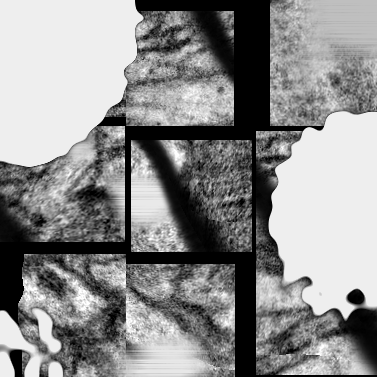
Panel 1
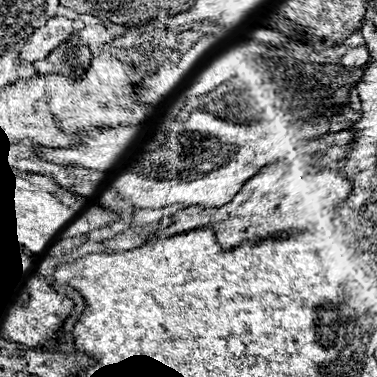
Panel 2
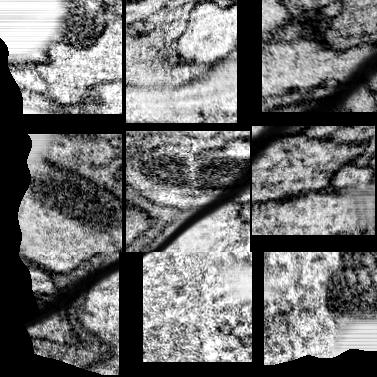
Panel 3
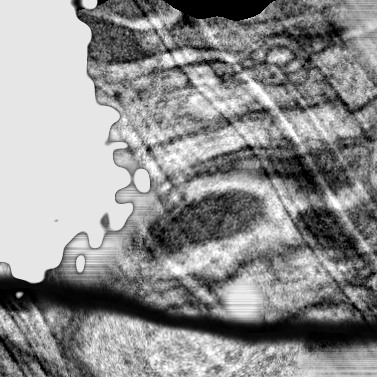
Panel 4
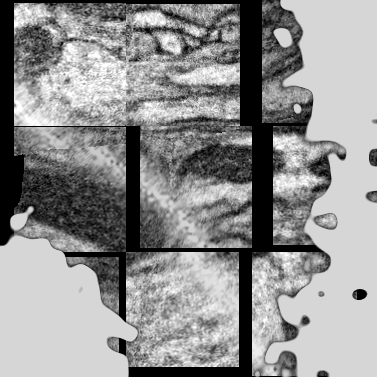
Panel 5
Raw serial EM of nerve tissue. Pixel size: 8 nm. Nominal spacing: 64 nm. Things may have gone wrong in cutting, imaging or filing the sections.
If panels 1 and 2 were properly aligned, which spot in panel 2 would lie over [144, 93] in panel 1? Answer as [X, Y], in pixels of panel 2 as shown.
[65, 135]

